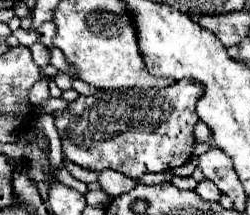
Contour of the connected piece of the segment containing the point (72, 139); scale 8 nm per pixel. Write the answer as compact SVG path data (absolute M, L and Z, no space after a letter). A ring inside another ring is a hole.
M186 79L164 89L150 89L150 93L140 93L140 89L98 89L90 97L80 95L64 111L54 113L62 139L62 157L84 169L114 169L130 179L182 167L194 151L198 97L202 97L202 85Z

